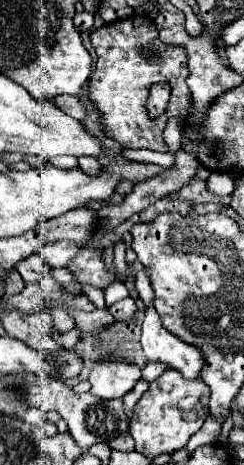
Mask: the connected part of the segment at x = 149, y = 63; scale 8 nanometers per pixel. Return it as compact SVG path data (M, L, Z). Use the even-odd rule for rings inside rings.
M128 17L104 25L90 33L90 41L96 51L96 63L88 79L88 99L100 111L104 135L126 149L152 149L166 153L168 145L162 139L164 125L170 117L190 115L190 91L184 83L189 75L187 57L174 55L174 51L184 49L162 45L162 41L158 41L158 29L150 17ZM154 83L168 83L172 89L168 111L158 119L150 119L144 107L148 87Z

